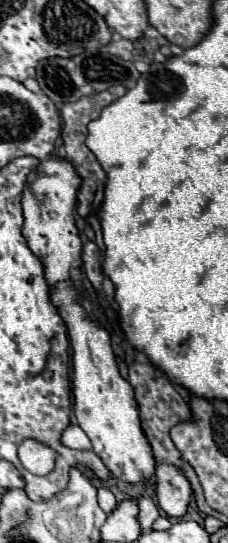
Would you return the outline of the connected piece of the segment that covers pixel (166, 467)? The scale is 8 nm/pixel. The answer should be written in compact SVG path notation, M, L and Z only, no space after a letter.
M170 463L156 465L156 497L158 507L168 517L182 517L188 509L192 497L192 485L180 467L172 467Z

